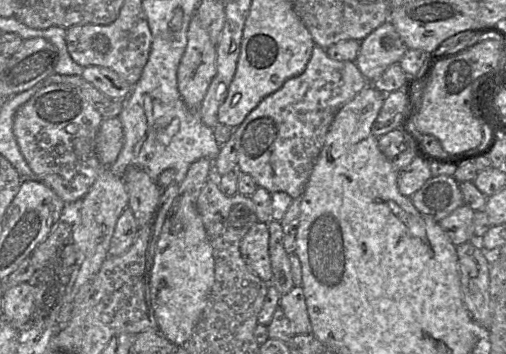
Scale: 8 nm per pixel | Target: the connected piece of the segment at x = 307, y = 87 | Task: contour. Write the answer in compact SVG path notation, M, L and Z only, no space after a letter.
M314 45L311 58L308 61L303 73L299 76L288 79L279 90L262 99L260 103L246 116L242 123L237 128L233 128L236 131L237 170L240 173L249 174L254 179L258 187L263 187L270 193L282 191L290 195L293 199L298 197L301 198L314 163L323 147L326 133L336 113L369 84L369 81L362 75L354 61L336 61L327 55L325 49L318 45Z

